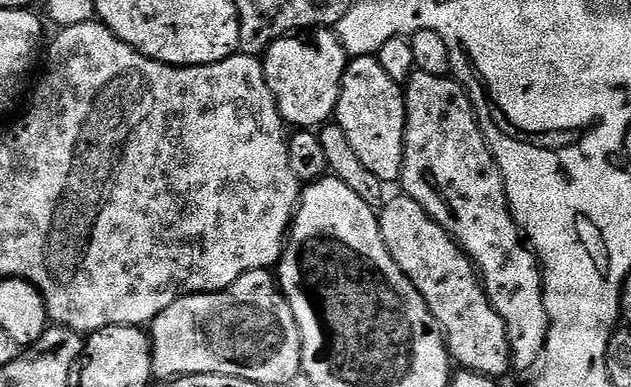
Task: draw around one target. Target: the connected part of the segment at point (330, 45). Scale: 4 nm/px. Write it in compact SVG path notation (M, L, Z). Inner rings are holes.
M317 29L312 32L313 39L305 39L309 37L282 37L272 43L268 49L266 49L263 56L263 62L265 64L265 80L267 85L271 89L271 93L275 97L277 102L277 108L281 114L281 118L285 120L286 124L293 129L317 129L322 125L330 122L337 114L337 102L339 101L339 93L341 92L341 78L345 72L345 66L350 61L350 56L345 54L345 46L341 43L340 34L333 29Z

